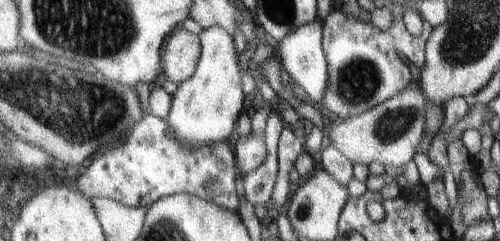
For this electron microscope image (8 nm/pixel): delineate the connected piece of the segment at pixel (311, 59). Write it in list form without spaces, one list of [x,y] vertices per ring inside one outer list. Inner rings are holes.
[[[318,18],[310,24],[296,28],[296,32],[288,34],[284,40],[275,43],[275,48],[280,54],[284,71],[297,83],[317,106],[324,102],[324,94],[330,84],[330,70],[327,55],[323,50],[323,22]]]

